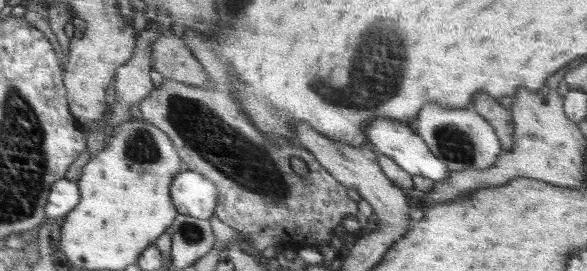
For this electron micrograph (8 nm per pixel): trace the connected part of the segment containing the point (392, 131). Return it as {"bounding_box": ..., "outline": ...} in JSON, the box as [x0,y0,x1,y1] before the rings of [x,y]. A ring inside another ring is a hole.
{"bounding_box":[365,118,452,183],"outline":[[[387,118],[375,119],[365,129],[365,134],[368,135],[369,139],[367,147],[373,149],[379,155],[388,156],[412,177],[417,175],[432,179],[435,183],[442,183],[449,179],[452,174],[447,165],[439,157],[433,155],[424,138],[417,134],[416,131],[413,131],[407,124],[401,123],[401,121]]]}

